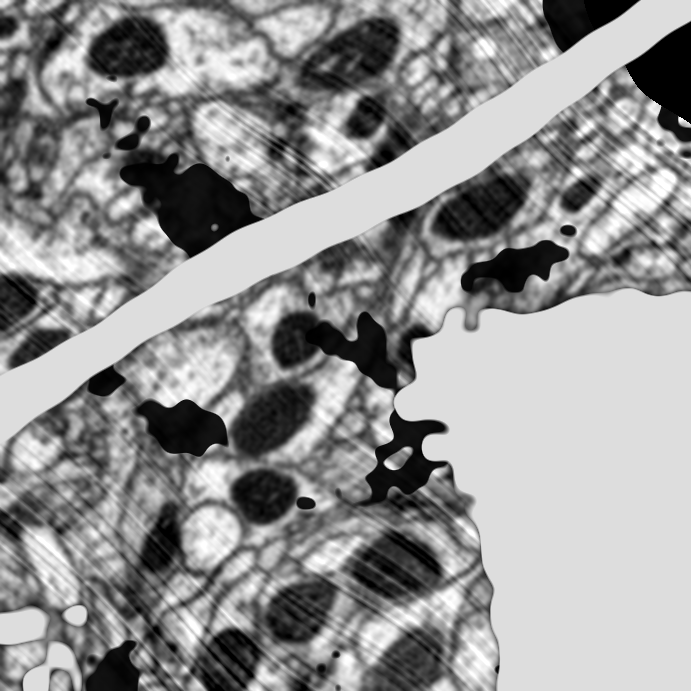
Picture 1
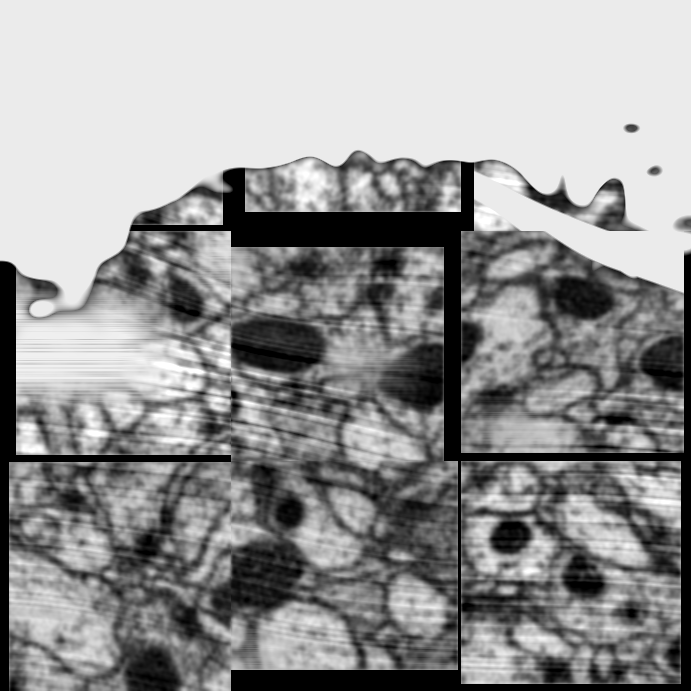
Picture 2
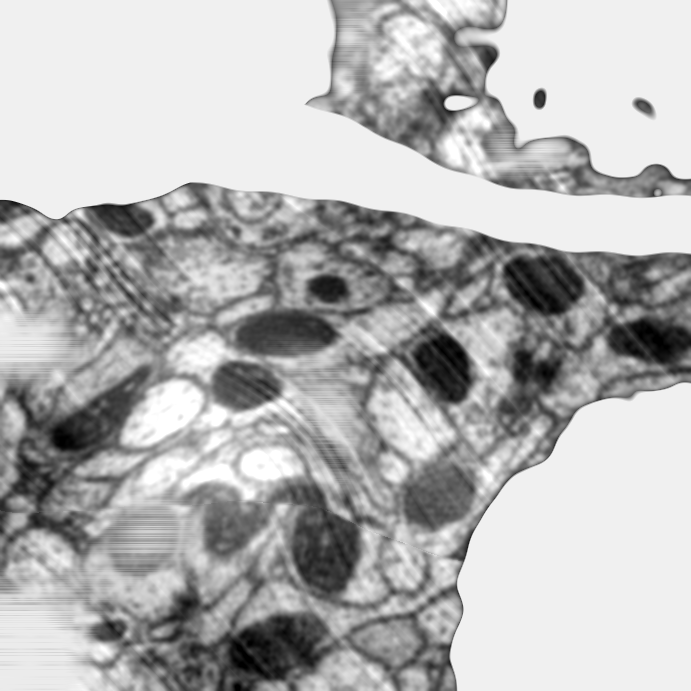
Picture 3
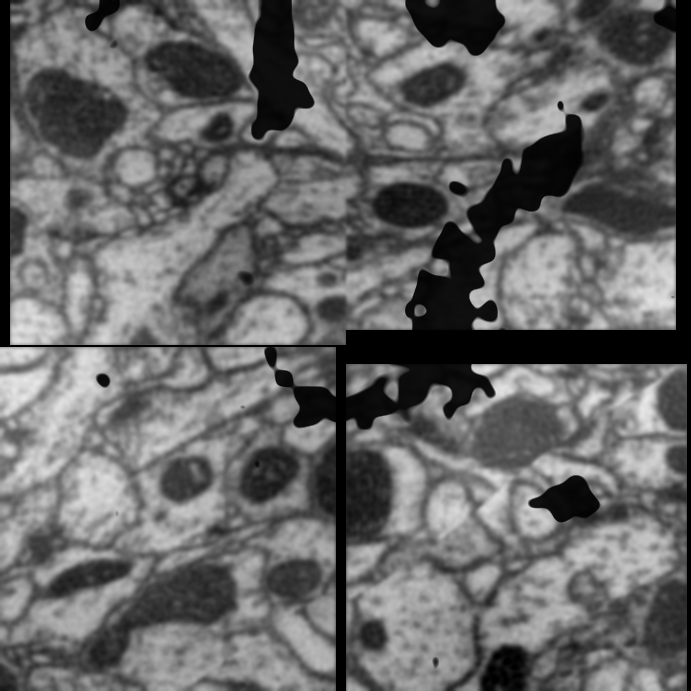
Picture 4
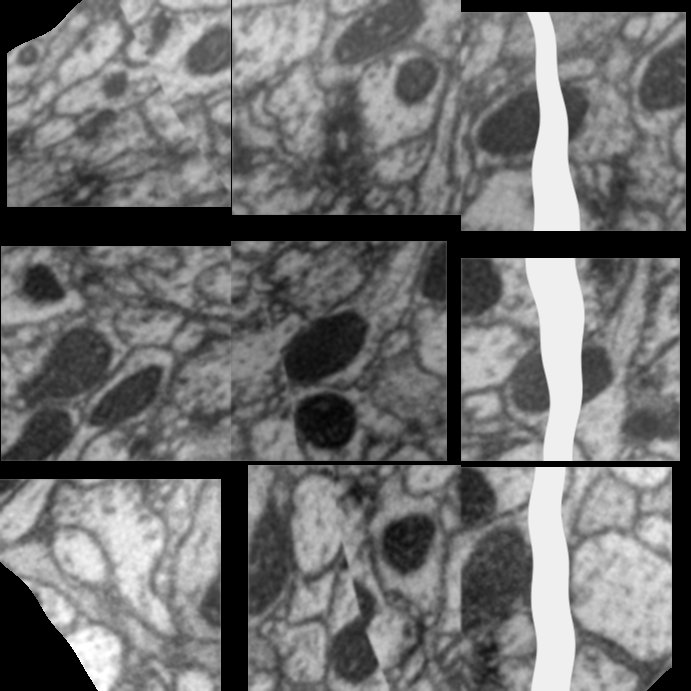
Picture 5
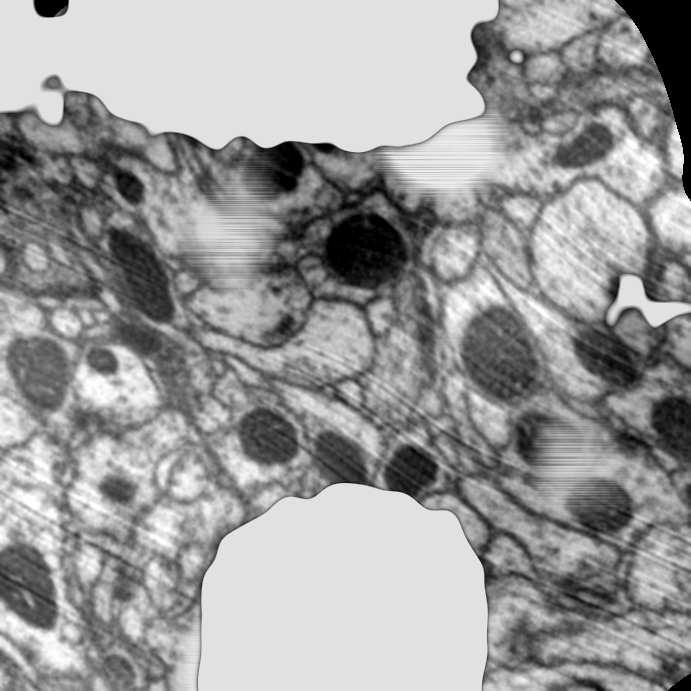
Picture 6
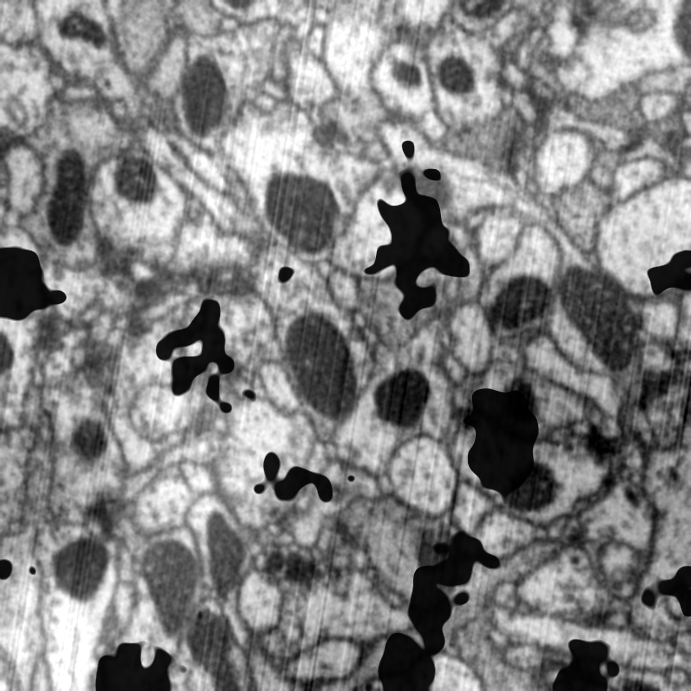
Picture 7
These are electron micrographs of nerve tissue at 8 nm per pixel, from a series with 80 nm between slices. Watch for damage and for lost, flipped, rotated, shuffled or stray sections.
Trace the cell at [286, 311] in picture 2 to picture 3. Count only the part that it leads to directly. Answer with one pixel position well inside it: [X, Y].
[259, 304]

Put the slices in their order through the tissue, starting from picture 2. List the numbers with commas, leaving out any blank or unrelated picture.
2, 7, 5, 3, 1, 6, 4

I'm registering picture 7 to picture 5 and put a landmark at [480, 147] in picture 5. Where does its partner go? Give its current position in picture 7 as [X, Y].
[205, 146]

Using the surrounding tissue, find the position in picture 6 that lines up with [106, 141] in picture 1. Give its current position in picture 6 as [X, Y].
[107, 608]

